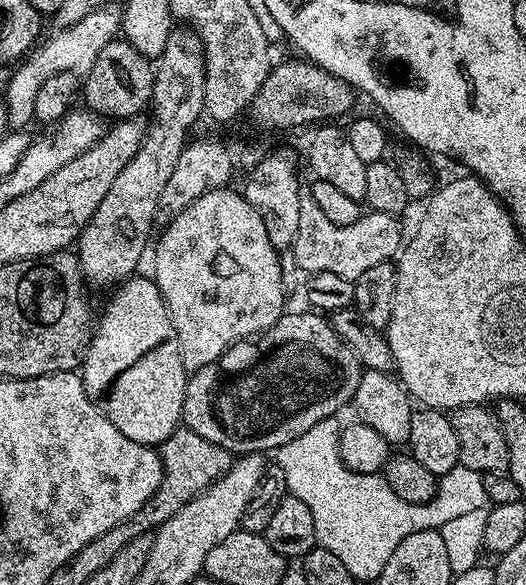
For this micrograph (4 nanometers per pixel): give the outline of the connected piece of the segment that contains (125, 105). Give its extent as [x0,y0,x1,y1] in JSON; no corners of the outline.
[83,36,155,120]

